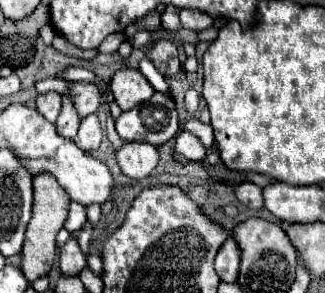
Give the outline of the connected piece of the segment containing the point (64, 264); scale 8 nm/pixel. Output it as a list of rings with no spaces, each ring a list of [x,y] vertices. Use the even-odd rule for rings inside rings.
[[[70,238],[62,248],[60,248],[60,272],[62,276],[78,276],[80,270],[86,268],[84,254],[74,238]]]

